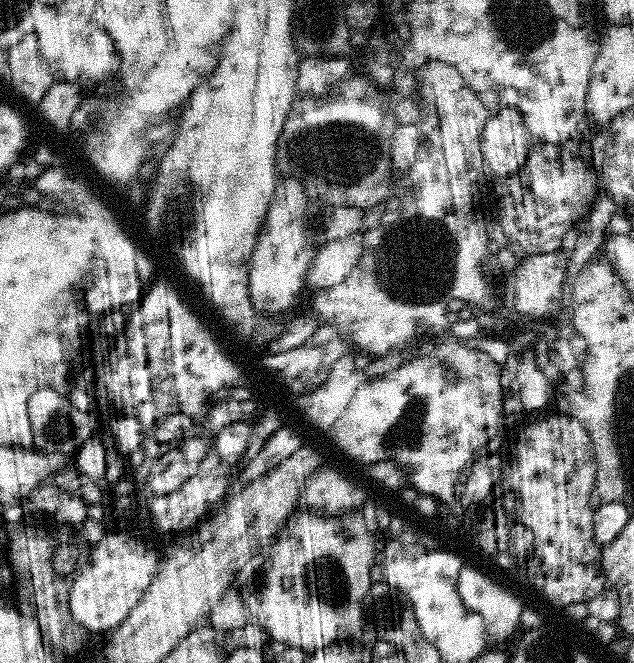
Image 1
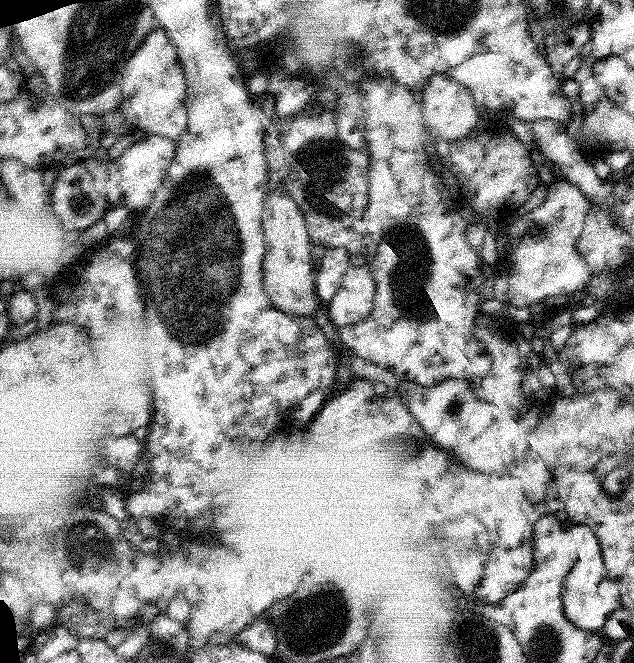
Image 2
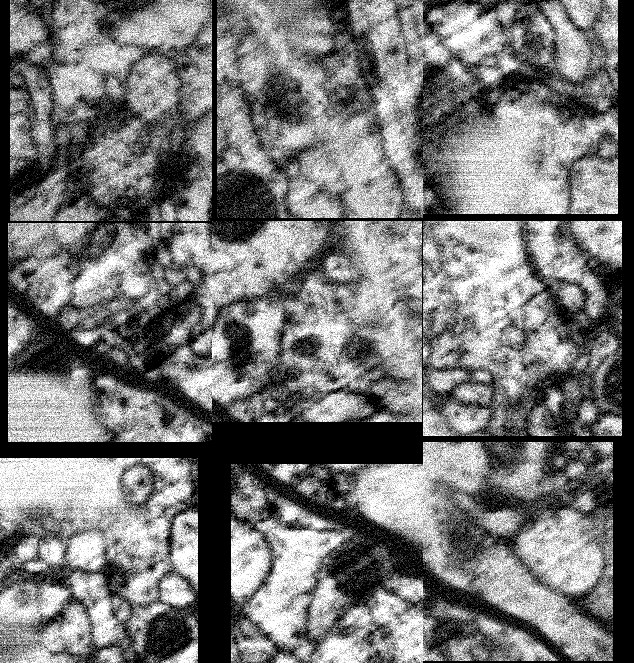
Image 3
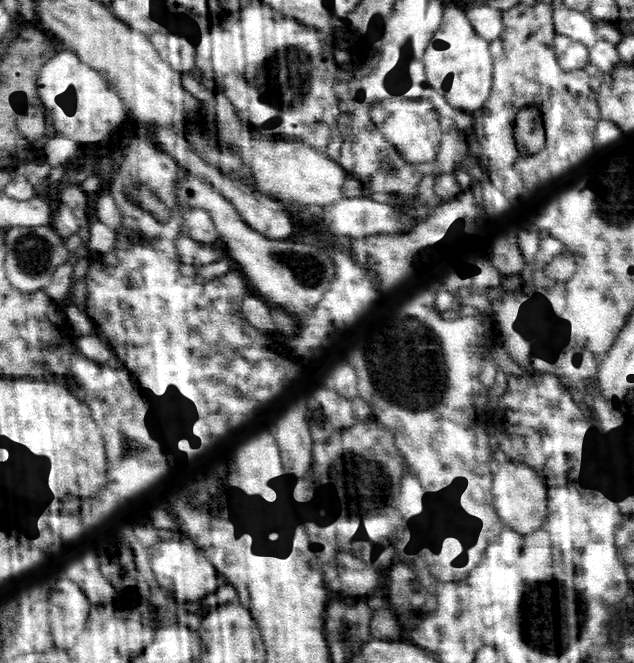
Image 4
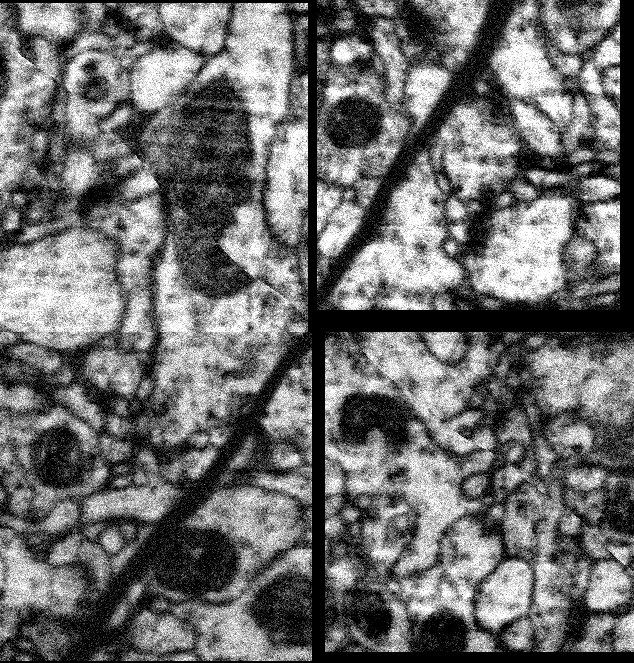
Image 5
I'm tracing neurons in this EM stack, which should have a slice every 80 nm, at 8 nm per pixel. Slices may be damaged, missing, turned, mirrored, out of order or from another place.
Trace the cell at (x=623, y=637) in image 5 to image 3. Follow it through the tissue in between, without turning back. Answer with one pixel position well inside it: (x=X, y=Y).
(x=53, y=599)

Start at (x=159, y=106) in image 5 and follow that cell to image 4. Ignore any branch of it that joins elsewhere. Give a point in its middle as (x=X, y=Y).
(x=182, y=569)

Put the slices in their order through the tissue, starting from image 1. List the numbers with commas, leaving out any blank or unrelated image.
1, 4, 3, 2, 5

